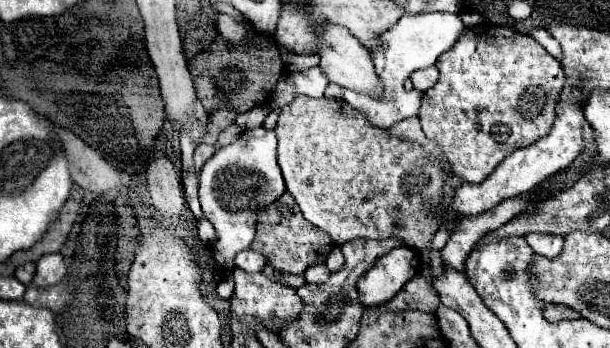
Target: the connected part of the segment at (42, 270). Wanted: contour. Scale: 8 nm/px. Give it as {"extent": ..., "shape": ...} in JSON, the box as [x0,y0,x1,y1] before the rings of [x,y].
{"extent":[33,253,67,287],"shape":[[[53,253],[53,255],[43,255],[37,261],[37,273],[33,279],[33,285],[37,287],[49,287],[59,283],[65,277],[67,269],[63,263],[63,255],[61,253]]]}

